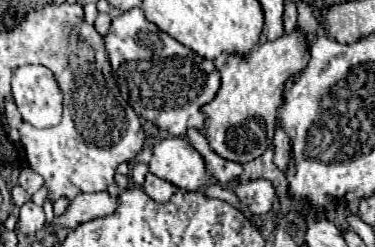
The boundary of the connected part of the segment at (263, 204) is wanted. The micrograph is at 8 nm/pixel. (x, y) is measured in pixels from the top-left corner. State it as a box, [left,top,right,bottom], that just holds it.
[236,180,276,216]

